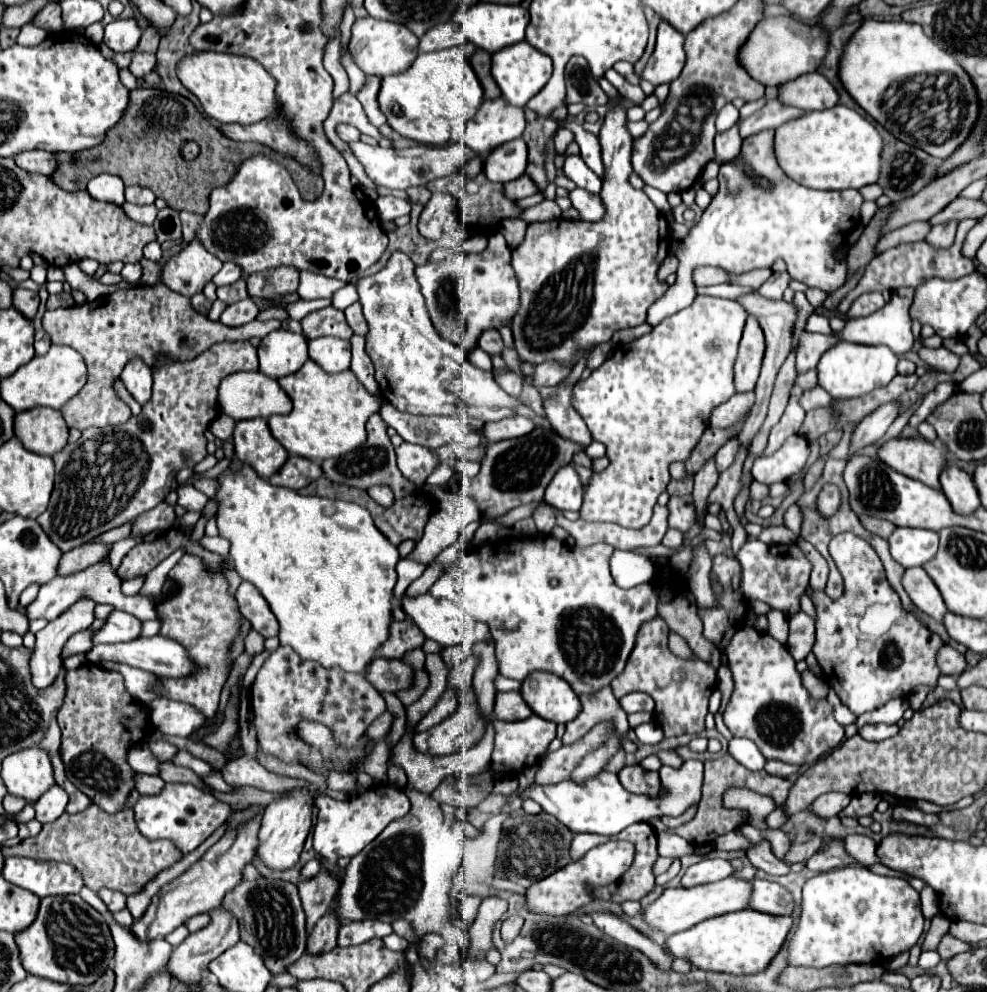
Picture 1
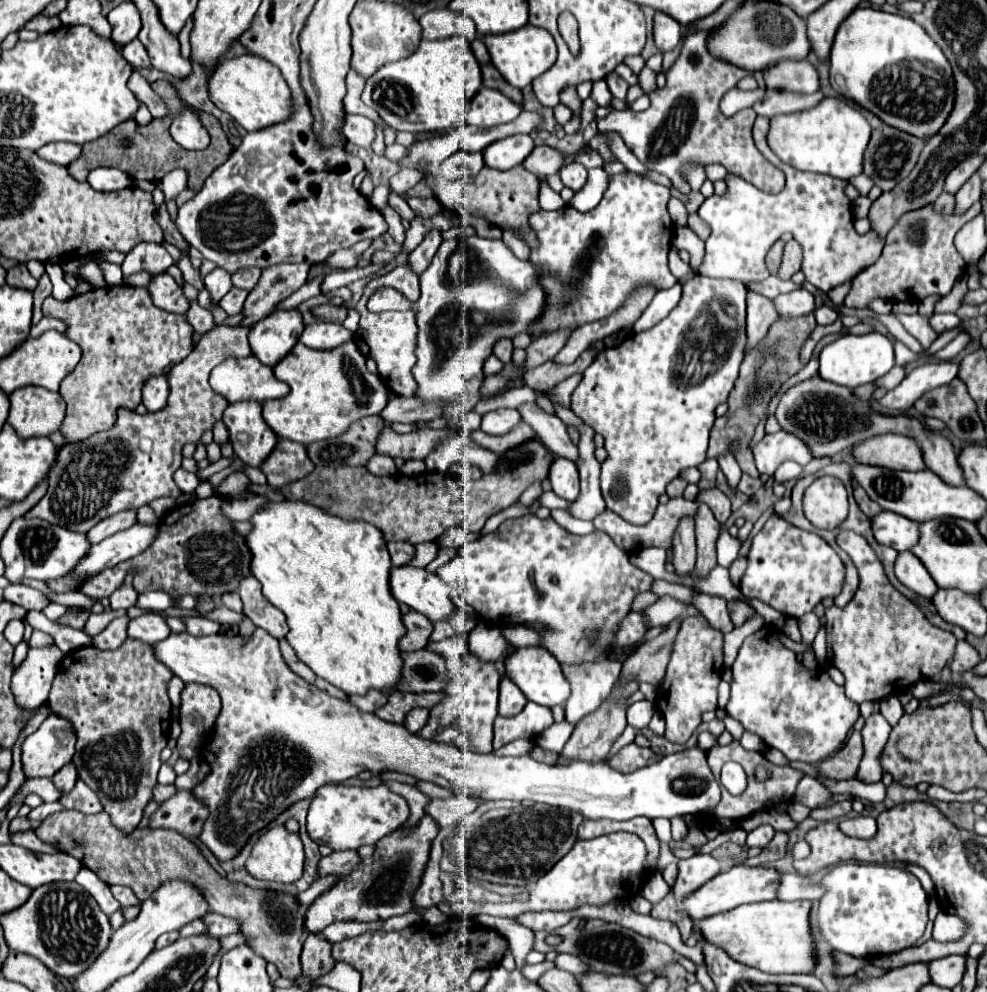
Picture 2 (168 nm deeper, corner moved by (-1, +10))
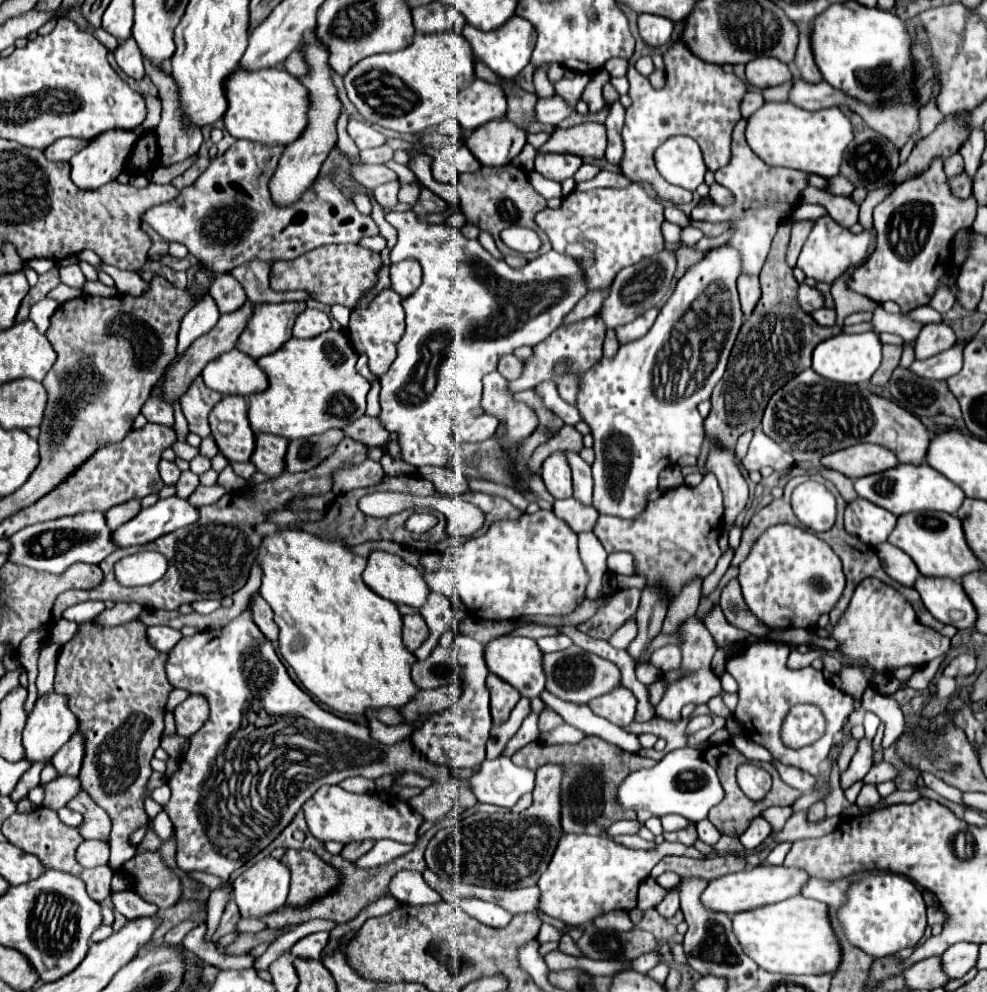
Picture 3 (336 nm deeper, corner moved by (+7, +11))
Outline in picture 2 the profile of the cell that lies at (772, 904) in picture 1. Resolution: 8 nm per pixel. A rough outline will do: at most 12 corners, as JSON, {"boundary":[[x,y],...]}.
{"boundary":[[785,873],[777,887],[779,901],[815,901],[819,883]]}

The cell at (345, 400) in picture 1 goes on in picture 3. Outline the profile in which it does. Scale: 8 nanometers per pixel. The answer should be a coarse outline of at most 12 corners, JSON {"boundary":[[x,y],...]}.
{"boundary":[[339,330],[257,360],[253,432],[287,440],[365,414],[369,382]]}

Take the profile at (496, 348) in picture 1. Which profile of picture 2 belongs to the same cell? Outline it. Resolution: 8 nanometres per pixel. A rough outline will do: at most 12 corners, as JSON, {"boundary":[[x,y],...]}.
{"boundary":[[509,337],[497,339],[493,353],[503,363],[511,361],[513,353]]}

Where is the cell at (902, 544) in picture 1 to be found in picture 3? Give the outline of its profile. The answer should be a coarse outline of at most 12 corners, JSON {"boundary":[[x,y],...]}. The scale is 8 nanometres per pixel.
{"boundary":[[865,498],[845,508],[845,530],[869,546],[895,528],[891,512]]}

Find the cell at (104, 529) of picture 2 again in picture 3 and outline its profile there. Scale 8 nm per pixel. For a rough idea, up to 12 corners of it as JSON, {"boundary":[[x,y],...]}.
{"boundary":[[133,498],[105,514],[111,530],[129,522],[141,500]]}

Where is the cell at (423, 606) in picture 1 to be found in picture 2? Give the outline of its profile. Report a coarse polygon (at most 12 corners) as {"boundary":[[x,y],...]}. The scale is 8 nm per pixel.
{"boundary":[[393,567],[399,603],[431,623],[455,613],[451,587],[425,569]]}

